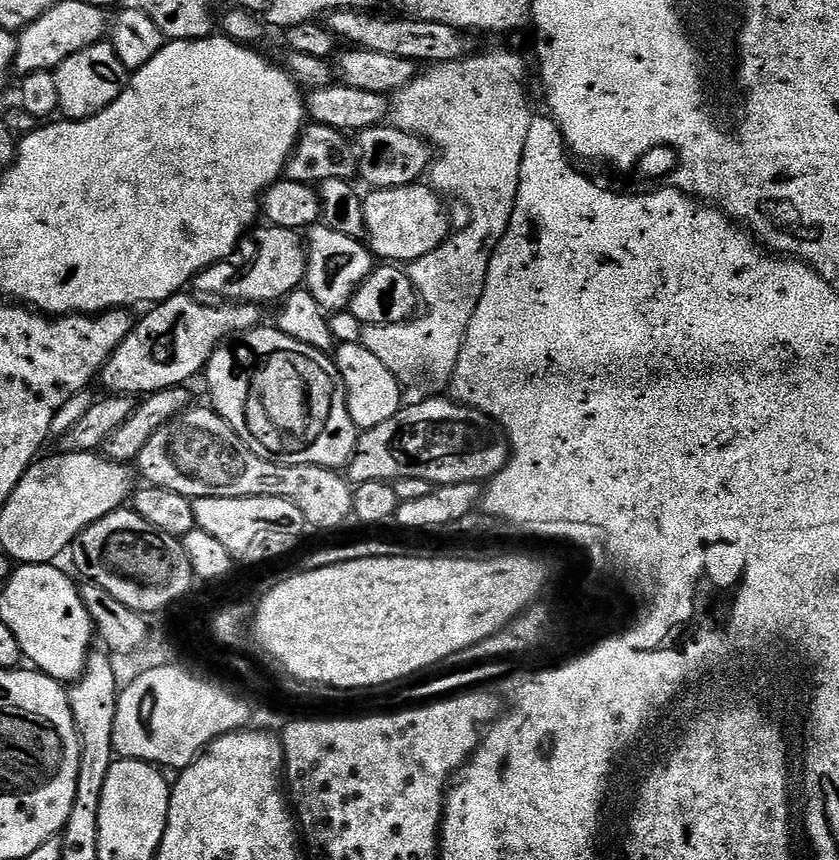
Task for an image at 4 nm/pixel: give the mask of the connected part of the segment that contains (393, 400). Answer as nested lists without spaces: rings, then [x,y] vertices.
[[[362,342],[337,343],[335,352],[334,372],[344,385],[350,418],[357,429],[373,428],[382,426],[382,422],[390,422],[390,418],[394,418],[394,414],[398,414],[402,407],[402,385],[399,378],[382,362],[382,358],[378,358],[378,354],[370,354]]]

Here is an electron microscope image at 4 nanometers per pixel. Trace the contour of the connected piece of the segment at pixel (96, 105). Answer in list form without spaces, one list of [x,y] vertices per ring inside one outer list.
[[[101,42],[86,50],[78,50],[78,54],[70,54],[66,62],[54,69],[52,77],[54,82],[58,82],[59,115],[69,120],[88,120],[106,110],[106,106],[113,104],[124,93],[130,72],[122,66],[111,43]]]

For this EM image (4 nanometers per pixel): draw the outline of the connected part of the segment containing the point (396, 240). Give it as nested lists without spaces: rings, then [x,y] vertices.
[[[424,182],[378,188],[363,197],[364,235],[373,257],[384,262],[407,266],[442,246],[450,235],[448,216],[444,213],[441,193]]]

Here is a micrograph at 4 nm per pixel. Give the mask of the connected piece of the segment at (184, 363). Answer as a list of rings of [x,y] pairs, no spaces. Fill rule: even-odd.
[[[177,294],[169,300],[161,300],[145,314],[133,327],[132,333],[112,351],[112,356],[105,362],[98,373],[98,380],[108,387],[107,391],[121,396],[139,397],[141,394],[151,394],[158,390],[187,385],[191,376],[199,377],[208,367],[208,359],[213,350],[221,342],[247,328],[257,327],[261,323],[261,309],[254,304],[237,304],[235,302],[204,302],[199,304],[195,295]]]

